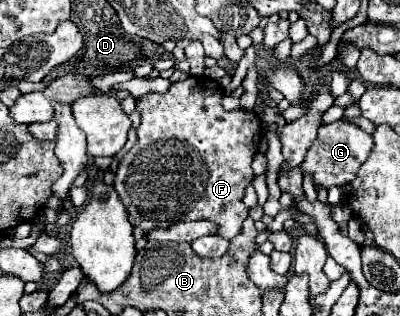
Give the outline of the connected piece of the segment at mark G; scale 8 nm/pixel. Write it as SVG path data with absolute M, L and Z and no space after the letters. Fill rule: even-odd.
M338 120L326 126L318 128L318 136L314 144L308 148L304 162L300 164L302 174L312 174L312 180L316 186L332 188L332 186L344 186L350 184L360 166L366 162L368 154L372 150L372 136L362 132L356 124L350 124L346 120Z

